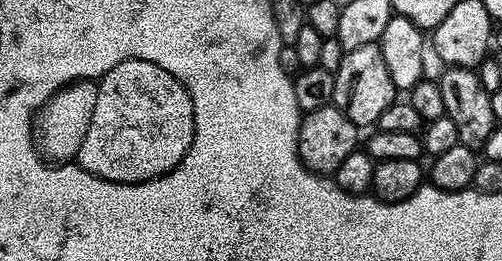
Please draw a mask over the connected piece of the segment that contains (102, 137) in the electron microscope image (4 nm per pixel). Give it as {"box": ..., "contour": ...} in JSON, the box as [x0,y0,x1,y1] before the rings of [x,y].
{"box":[76,60,196,184],"contour":[[[145,60],[118,62],[109,72],[104,73],[96,84],[98,102],[94,102],[94,118],[90,118],[90,130],[82,138],[76,160],[79,167],[85,168],[103,180],[115,184],[145,184],[159,176],[166,175],[176,168],[178,162],[190,150],[190,142],[196,133],[194,126],[194,106],[190,94],[162,66]]]}

